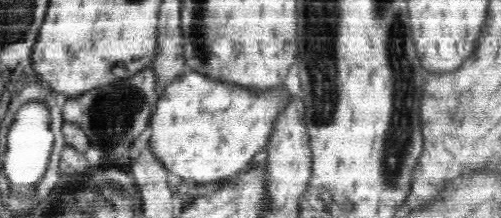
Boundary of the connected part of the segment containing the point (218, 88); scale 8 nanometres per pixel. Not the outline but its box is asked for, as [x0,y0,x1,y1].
[150,71,294,187]

